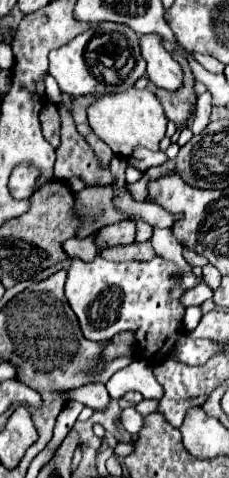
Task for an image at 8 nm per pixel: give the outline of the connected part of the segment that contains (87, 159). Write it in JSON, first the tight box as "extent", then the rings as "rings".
{"extent":[54,106,115,186],"rings":[[[59,106],[61,114],[61,146],[57,148],[54,175],[61,180],[80,177],[85,186],[109,186],[115,182],[109,168],[103,168],[91,146],[75,130],[75,122],[67,108]]]}

